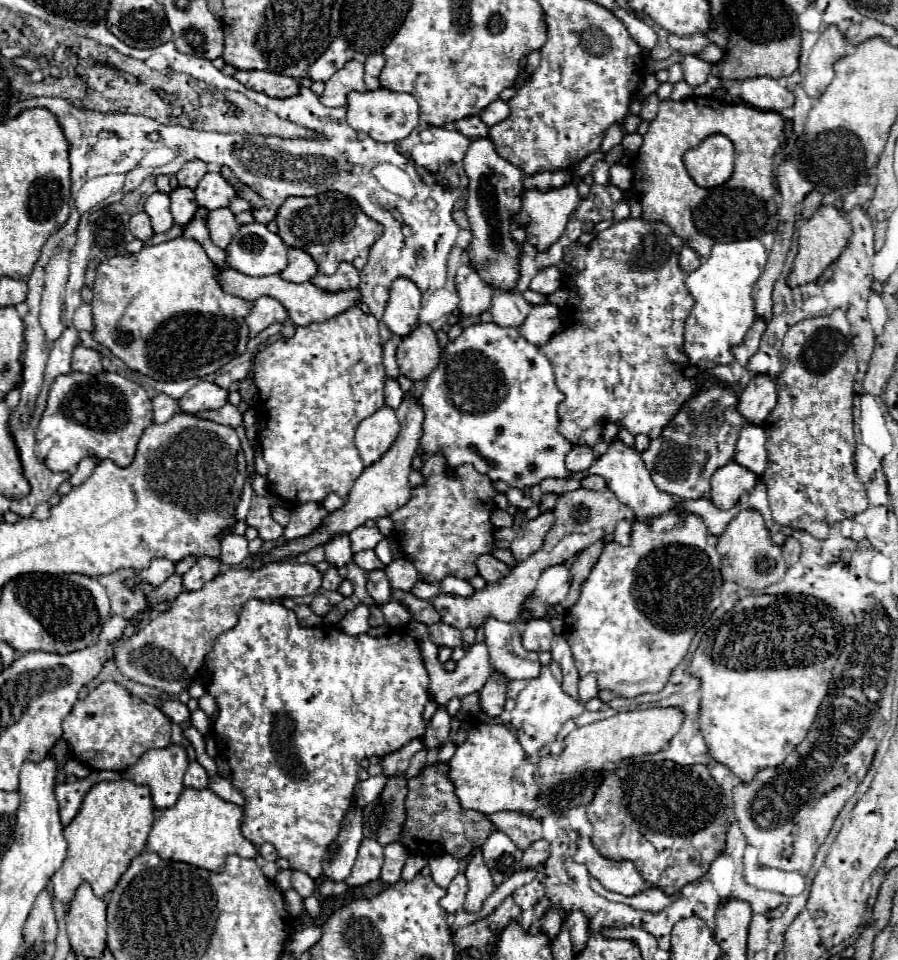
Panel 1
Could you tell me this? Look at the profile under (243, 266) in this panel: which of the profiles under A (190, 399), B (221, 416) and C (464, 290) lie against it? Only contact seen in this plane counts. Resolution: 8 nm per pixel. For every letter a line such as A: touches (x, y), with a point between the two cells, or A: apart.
A: apart
B: apart
C: apart

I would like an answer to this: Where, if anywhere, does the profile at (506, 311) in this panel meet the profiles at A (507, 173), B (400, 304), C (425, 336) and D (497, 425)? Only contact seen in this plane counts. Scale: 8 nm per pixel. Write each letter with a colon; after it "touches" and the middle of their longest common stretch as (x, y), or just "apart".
A: touches (505, 291)
B: apart
C: apart
D: touches (504, 326)

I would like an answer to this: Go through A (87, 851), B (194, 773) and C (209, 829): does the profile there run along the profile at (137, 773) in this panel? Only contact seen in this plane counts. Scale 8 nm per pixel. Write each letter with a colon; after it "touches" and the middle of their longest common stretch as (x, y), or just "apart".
A: touches (143, 785)
B: touches (184, 773)
C: touches (174, 803)

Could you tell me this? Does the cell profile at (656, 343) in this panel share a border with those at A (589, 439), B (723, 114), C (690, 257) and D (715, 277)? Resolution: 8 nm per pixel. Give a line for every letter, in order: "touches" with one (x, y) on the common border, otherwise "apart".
A: touches (588, 428)
B: touches (667, 225)
C: touches (679, 262)
D: touches (687, 318)

